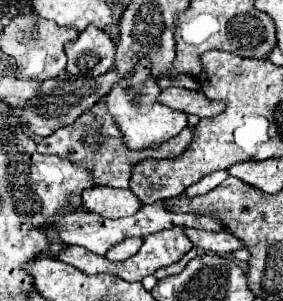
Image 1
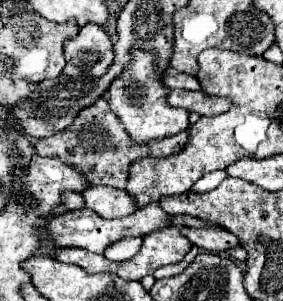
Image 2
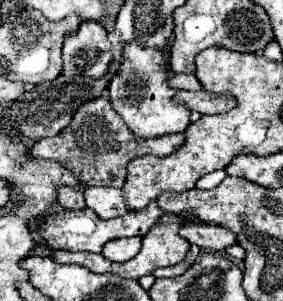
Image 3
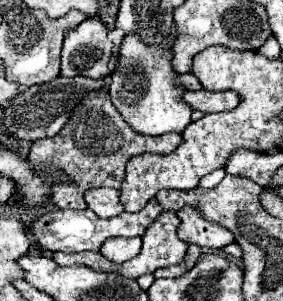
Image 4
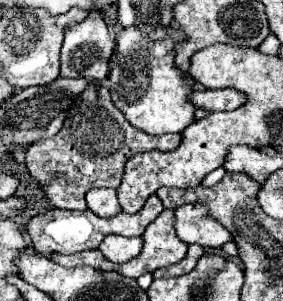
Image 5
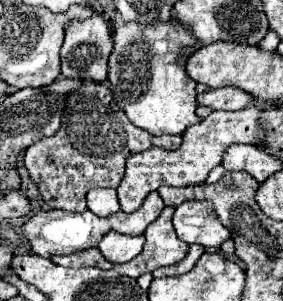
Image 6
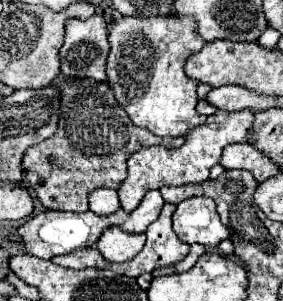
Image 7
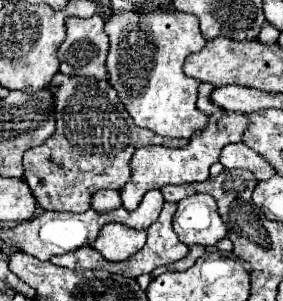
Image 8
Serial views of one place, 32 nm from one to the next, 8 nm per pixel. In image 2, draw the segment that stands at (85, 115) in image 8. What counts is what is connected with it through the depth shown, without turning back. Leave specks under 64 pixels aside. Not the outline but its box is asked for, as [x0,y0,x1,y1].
[34,96,188,210]

